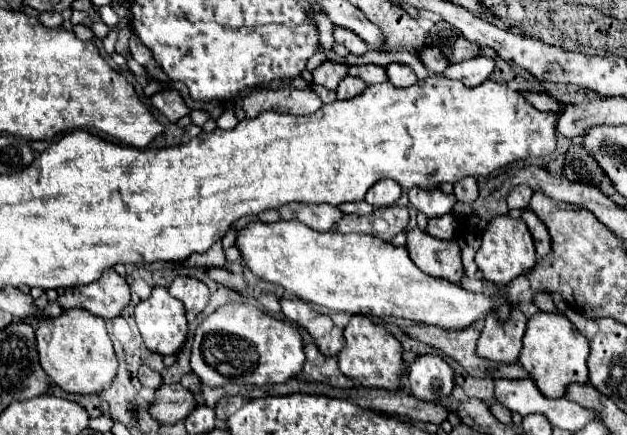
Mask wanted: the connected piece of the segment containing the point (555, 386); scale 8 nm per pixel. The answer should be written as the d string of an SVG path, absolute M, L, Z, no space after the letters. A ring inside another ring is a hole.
M538 311L528 319L528 329L524 335L524 347L520 353L520 363L540 389L544 397L560 399L566 395L570 383L586 385L588 381L588 339L578 333L578 329L562 313L542 313Z

